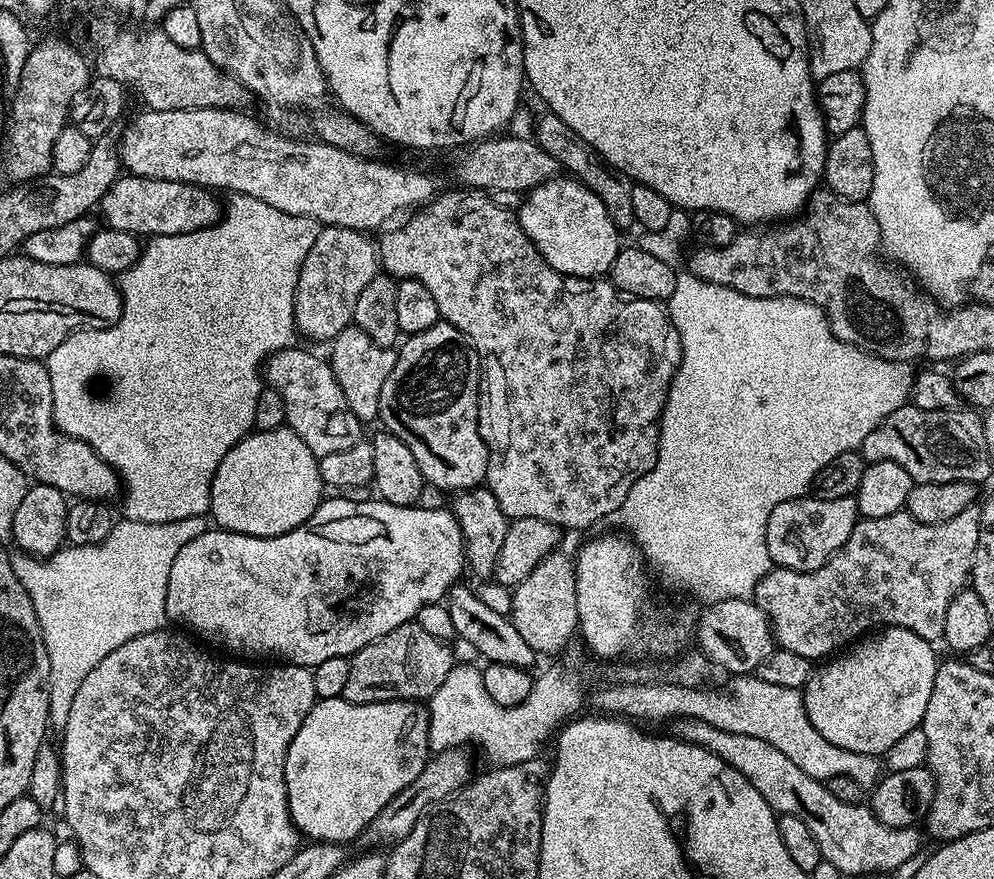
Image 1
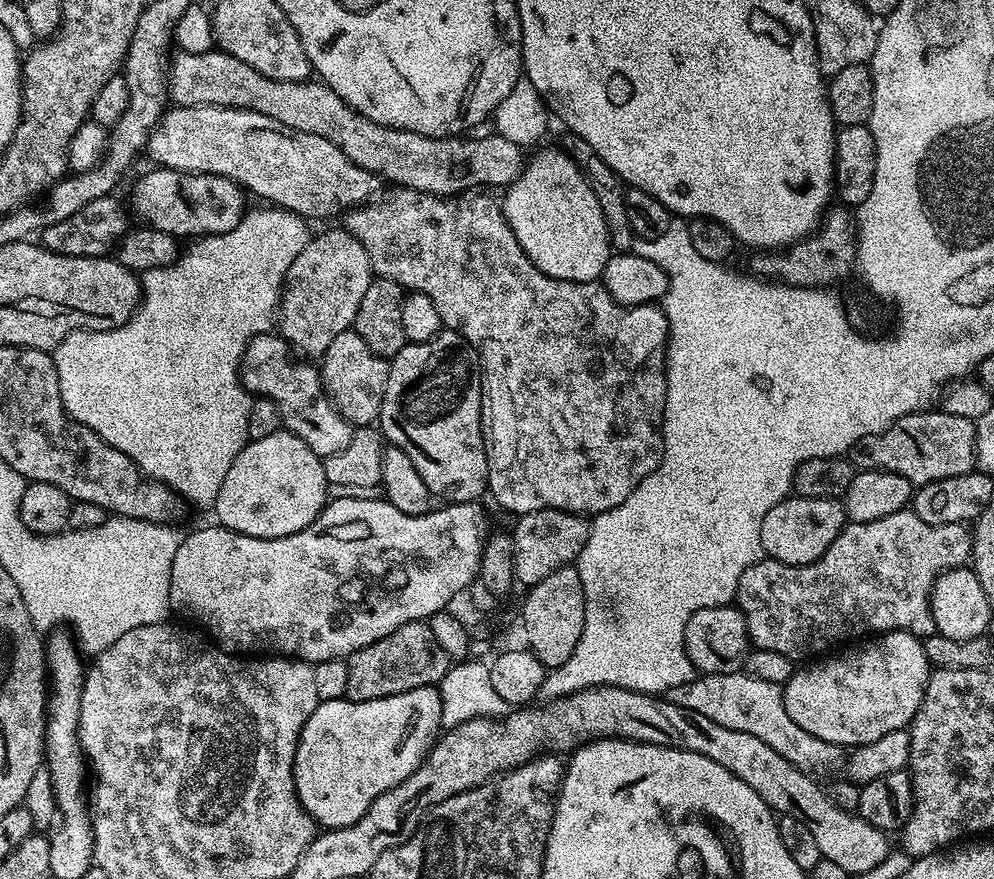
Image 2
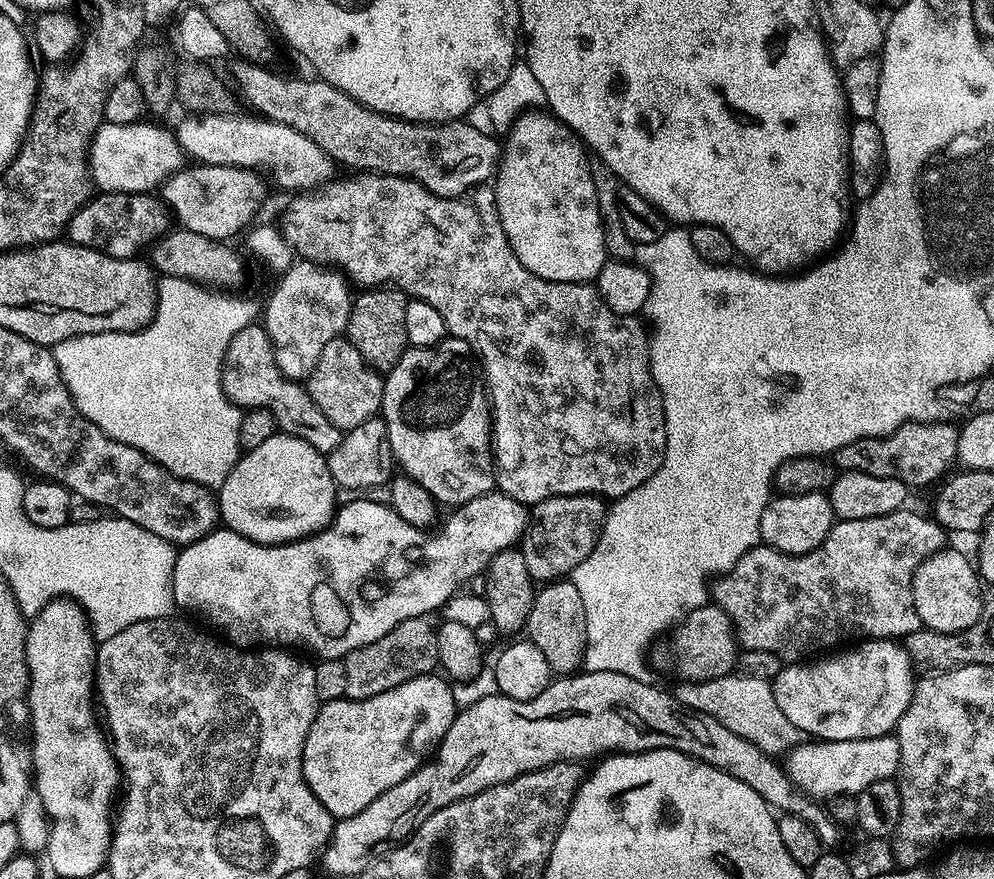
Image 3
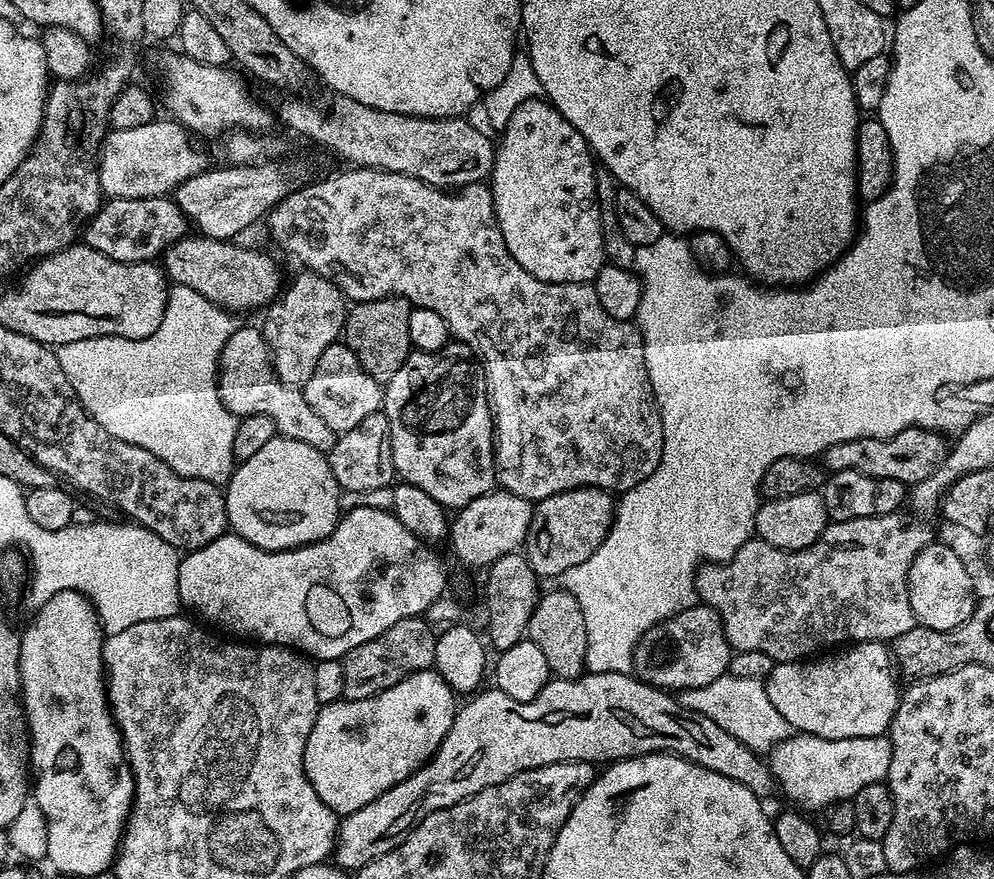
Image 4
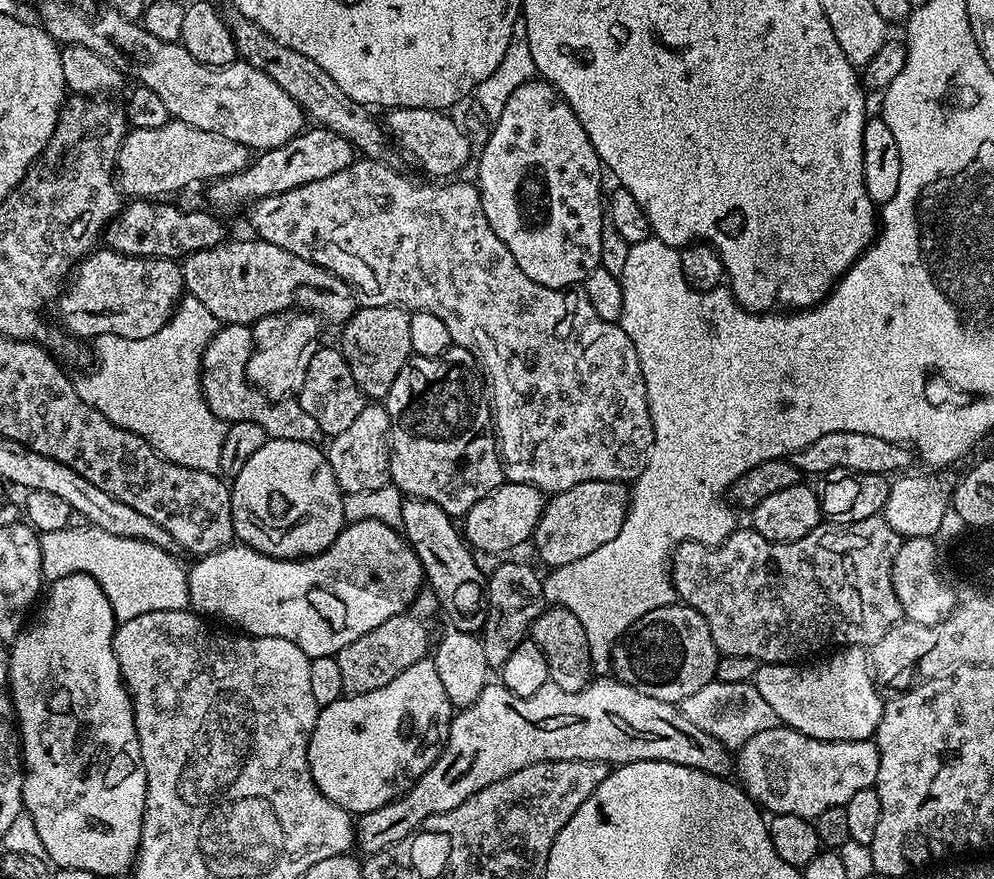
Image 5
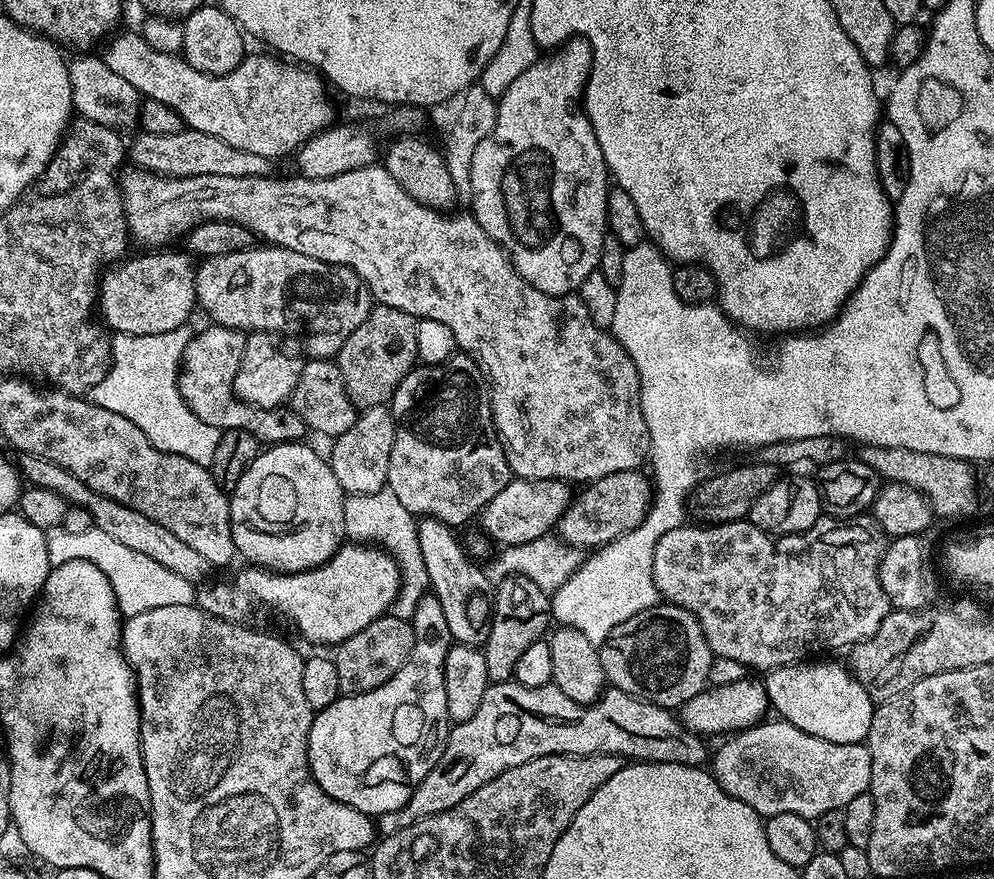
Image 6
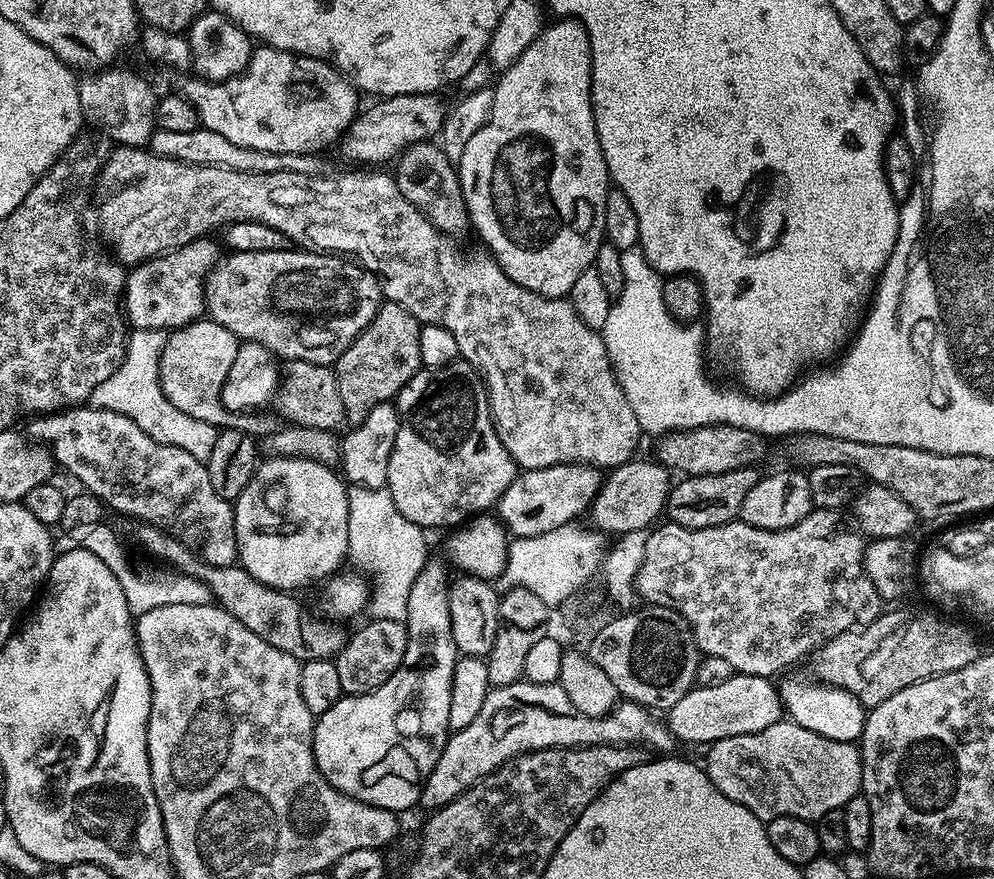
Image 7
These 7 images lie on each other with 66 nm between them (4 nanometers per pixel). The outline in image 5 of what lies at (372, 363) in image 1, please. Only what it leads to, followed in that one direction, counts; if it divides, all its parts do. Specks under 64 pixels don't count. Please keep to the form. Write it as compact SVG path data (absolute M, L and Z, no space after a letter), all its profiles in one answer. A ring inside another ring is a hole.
M317 347L314 358L310 358L310 370L306 370L306 382L302 382L298 401L317 422L321 433L331 438L342 434L342 430L347 430L354 423L354 418L362 414L366 397L358 382L354 382L354 374L350 374L350 366L339 347L324 347Z

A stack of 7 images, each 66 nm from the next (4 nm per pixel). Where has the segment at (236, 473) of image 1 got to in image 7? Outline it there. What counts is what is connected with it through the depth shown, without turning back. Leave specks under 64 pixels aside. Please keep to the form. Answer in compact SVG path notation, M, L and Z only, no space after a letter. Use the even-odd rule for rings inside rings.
M273 456L268 460L261 459L257 463L256 471L246 482L242 494L238 494L234 501L232 513L234 514L234 530L236 531L236 554L240 567L245 568L258 582L277 590L298 590L302 584L308 584L311 580L323 582L329 576L341 571L343 560L348 556L348 488L345 481L339 475L332 473L333 469L326 464L319 464L313 460L307 460L302 456Z

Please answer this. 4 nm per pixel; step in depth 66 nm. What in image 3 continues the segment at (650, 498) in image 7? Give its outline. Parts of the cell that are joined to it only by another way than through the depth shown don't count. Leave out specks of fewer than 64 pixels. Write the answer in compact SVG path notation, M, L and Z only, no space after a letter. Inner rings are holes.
M594 495L555 496L531 505L528 524L524 527L524 535L520 537L518 547L533 581L559 580L586 562L598 542L605 515L605 501Z

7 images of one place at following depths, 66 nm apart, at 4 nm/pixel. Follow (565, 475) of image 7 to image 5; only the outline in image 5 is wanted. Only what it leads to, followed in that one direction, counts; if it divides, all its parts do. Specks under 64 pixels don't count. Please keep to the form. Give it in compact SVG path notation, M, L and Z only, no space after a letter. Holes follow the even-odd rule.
M505 482L493 490L489 496L478 501L477 504L468 511L467 516L463 517L462 535L477 553L508 552L511 548L518 547L519 544L525 543L527 545L532 539L533 532L536 531L536 523L540 521L540 516L544 512L545 503L545 493L541 492L539 488L535 488L529 484Z

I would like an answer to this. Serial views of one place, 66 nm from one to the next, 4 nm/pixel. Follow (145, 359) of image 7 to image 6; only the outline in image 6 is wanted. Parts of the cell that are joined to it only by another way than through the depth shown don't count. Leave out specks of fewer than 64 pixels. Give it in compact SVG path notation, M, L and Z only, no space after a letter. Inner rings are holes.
M185 326L166 334L149 336L113 335L112 365L106 378L90 390L90 399L93 404L130 418L155 448L185 456L203 468L211 469L221 431L202 422L202 418L190 410L180 390L184 351L194 335L190 329Z

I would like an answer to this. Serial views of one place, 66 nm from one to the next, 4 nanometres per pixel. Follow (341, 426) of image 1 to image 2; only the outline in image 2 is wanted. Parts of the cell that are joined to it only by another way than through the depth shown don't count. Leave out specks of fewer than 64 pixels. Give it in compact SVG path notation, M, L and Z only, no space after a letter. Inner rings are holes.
M274 332L256 335L249 340L240 362L240 383L249 395L272 400L282 414L282 426L302 438L316 456L336 454L350 442L353 425L346 423L333 405L324 408L328 398L324 397L319 369L313 363L304 360L293 363L291 359L291 349L282 336Z

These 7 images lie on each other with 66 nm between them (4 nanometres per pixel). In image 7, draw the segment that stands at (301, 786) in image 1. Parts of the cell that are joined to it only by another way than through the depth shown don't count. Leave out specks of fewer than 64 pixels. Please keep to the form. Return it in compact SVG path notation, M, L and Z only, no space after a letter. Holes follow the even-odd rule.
M435 562L424 565L418 578L414 578L414 586L410 586L406 666L401 666L387 682L372 692L361 696L341 695L330 710L319 713L314 720L314 758L326 782L350 798L397 814L403 814L411 804L419 801L423 782L434 770L450 735L450 686L458 653L450 630L449 583L450 576L444 573L442 565Z

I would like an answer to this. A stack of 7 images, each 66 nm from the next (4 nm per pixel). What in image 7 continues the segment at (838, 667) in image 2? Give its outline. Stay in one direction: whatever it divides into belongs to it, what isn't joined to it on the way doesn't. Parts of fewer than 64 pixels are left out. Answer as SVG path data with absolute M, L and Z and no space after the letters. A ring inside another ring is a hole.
M811 675L787 676L783 677L784 681L779 681L778 687L783 711L789 721L840 743L859 741L864 732L866 708L854 693L845 688L837 688L833 684L823 683Z

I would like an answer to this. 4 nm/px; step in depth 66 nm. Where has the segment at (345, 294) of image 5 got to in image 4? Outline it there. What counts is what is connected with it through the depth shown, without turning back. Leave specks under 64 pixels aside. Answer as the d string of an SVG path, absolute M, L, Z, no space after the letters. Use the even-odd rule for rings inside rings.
M199 234L183 236L171 244L163 254L162 271L172 284L190 286L190 290L198 290L202 298L236 314L248 312L251 308L263 309L276 299L282 288L280 268L266 253Z

